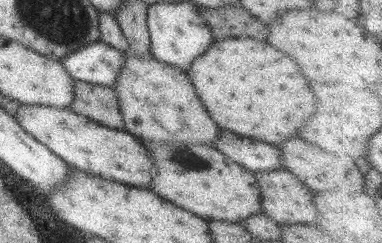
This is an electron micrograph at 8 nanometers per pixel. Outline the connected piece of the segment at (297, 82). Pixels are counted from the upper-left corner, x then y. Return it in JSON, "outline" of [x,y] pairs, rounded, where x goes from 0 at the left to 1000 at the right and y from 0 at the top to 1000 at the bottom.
{"outline":[[[644,148],[560,165],[524,230],[497,251],[487,300],[513,395],[524,403],[547,481],[576,531],[702,593],[733,593],[738,576],[775,560],[775,527],[796,519],[812,461],[822,461],[822,395],[801,329],[780,296],[770,247],[759,247],[743,214],[728,214],[702,181],[665,173]]]}

